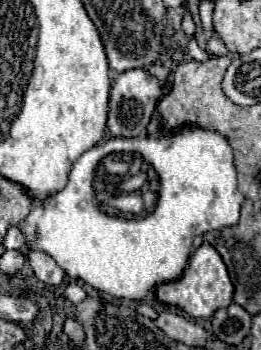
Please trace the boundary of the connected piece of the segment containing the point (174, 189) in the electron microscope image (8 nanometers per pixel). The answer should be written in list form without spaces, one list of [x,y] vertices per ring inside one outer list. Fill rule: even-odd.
[[[177,128],[169,134],[163,134],[159,138],[153,138],[153,136],[139,136],[139,138],[111,138],[107,142],[99,142],[95,148],[91,148],[89,152],[85,152],[71,168],[69,172],[69,182],[67,186],[57,192],[55,196],[47,198],[41,206],[35,206],[29,216],[25,218],[25,226],[23,226],[23,232],[27,236],[27,244],[33,248],[33,250],[43,250],[47,252],[65,272],[69,278],[79,278],[83,282],[87,282],[89,286],[97,288],[99,292],[105,292],[105,294],[111,294],[115,298],[125,298],[125,300],[143,300],[145,294],[155,288],[157,284],[163,284],[163,282],[169,282],[169,280],[177,280],[189,260],[189,254],[191,254],[191,244],[193,244],[193,238],[195,236],[203,236],[205,232],[211,232],[211,230],[221,230],[221,228],[227,228],[227,226],[235,226],[239,222],[239,212],[241,212],[241,206],[245,202],[245,196],[241,196],[241,192],[237,190],[237,170],[235,170],[235,160],[233,160],[233,148],[229,144],[229,140],[219,134],[219,132],[213,132],[213,130],[203,130],[203,128]],[[109,154],[139,154],[145,162],[149,162],[153,168],[155,168],[155,174],[157,174],[157,182],[159,182],[159,188],[157,188],[157,198],[155,198],[155,204],[153,204],[153,210],[147,210],[145,208],[145,202],[143,202],[143,212],[139,216],[131,216],[131,214],[119,214],[117,208],[113,208],[113,212],[105,212],[101,210],[101,206],[97,204],[97,196],[95,196],[95,190],[93,190],[93,180],[95,180],[95,168],[99,166],[99,162],[109,156]]]

